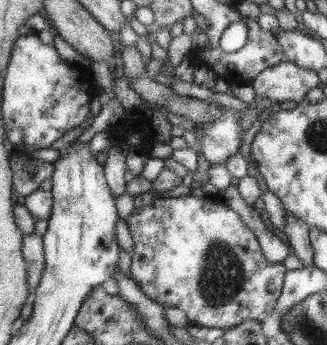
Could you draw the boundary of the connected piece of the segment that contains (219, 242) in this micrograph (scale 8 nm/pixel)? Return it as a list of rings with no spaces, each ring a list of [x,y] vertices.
[[[172,194],[167,196],[162,195],[161,197],[155,198],[146,206],[143,206],[139,211],[131,214],[128,219],[126,219],[126,224],[133,237],[132,279],[135,281],[135,285],[137,285],[138,289],[141,289],[152,301],[159,303],[163,307],[171,306],[184,311],[187,314],[189,324],[194,323],[199,327],[227,329],[227,327],[230,328],[244,323],[247,319],[255,319],[255,321],[262,323],[264,319],[272,315],[277,306],[277,301],[280,299],[283,277],[285,277],[287,270],[282,263],[269,263],[269,261],[267,261],[253,231],[241,221],[238,213],[229,209],[226,205],[221,205],[220,200],[211,203],[211,201],[205,201],[205,197],[199,199],[199,197],[193,197],[192,194],[179,197],[174,197]]]

